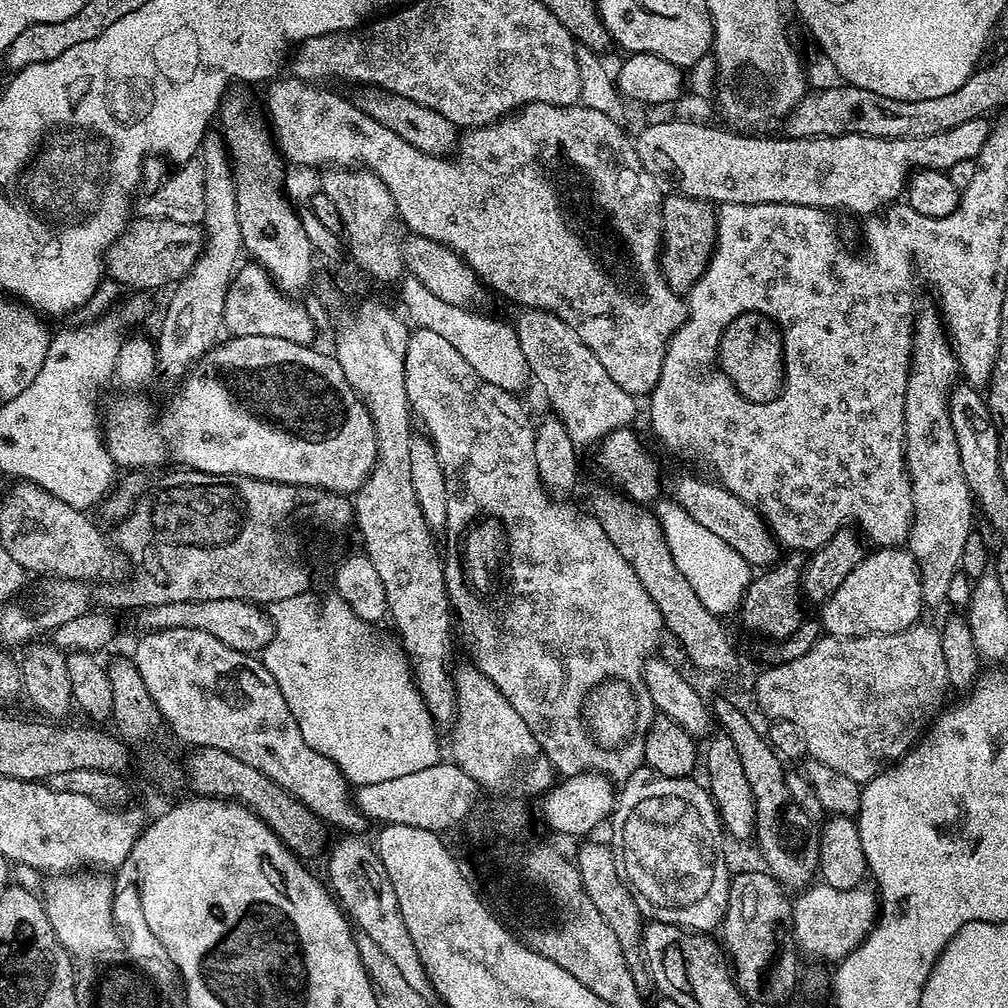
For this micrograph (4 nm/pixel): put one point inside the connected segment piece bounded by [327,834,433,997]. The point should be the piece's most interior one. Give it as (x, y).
(360, 884)

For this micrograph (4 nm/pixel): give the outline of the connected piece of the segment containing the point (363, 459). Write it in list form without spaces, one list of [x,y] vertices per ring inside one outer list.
[[[233,336],[217,343],[194,365],[192,370],[183,377],[184,396],[172,400],[164,408],[164,413],[152,421],[152,404],[144,394],[124,394],[121,400],[116,400],[108,408],[108,413],[102,416],[102,431],[104,445],[113,465],[120,464],[124,470],[149,470],[156,468],[169,456],[177,460],[177,465],[193,472],[205,472],[206,474],[230,474],[231,476],[249,476],[259,480],[273,480],[279,484],[294,484],[307,488],[324,488],[328,492],[341,494],[355,494],[366,481],[376,464],[378,454],[378,442],[374,434],[374,422],[370,418],[370,410],[362,402],[362,398],[346,382],[346,374],[342,374],[342,366],[335,355],[319,352],[316,346],[299,344],[298,342],[286,342],[286,338],[262,338],[261,336]]]

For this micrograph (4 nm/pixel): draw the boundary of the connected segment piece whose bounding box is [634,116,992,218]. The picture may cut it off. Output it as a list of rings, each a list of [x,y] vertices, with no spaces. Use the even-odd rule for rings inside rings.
[[[988,116],[970,118],[970,122],[962,122],[962,126],[954,126],[950,130],[942,130],[942,134],[930,134],[926,138],[906,138],[905,140],[887,140],[886,138],[874,138],[873,136],[863,136],[862,134],[846,134],[845,136],[803,136],[802,138],[779,138],[775,140],[772,136],[762,134],[741,134],[736,130],[724,128],[711,128],[708,124],[695,124],[692,120],[660,120],[657,124],[652,124],[649,128],[644,128],[640,132],[640,137],[635,137],[636,153],[638,158],[646,166],[646,170],[657,177],[673,176],[681,193],[685,196],[693,196],[695,200],[707,200],[713,205],[722,204],[797,204],[798,206],[810,206],[811,208],[845,208],[848,212],[857,212],[860,218],[867,218],[879,213],[893,202],[899,201],[905,195],[908,187],[908,177],[913,172],[929,168],[935,172],[947,172],[950,166],[955,166],[957,162],[975,160],[976,155],[986,146],[986,138],[992,133],[992,124]]]

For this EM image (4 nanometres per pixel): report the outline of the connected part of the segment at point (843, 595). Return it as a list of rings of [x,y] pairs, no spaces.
[[[904,546],[877,547],[872,551],[846,574],[846,582],[819,609],[818,619],[827,635],[898,634],[921,619],[920,611],[925,611],[926,605],[922,598],[920,567],[911,552]]]

